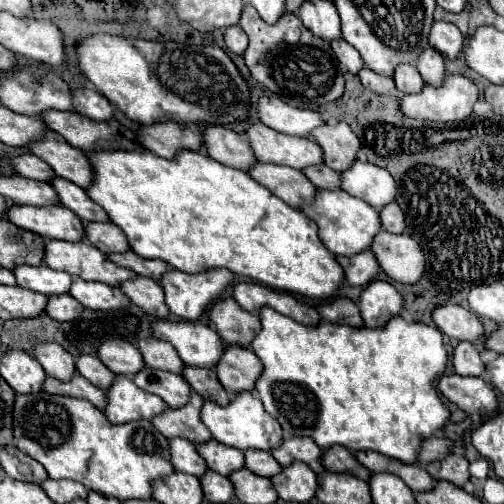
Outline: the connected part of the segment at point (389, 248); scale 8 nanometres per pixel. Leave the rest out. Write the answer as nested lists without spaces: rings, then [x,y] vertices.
[[[378,231],[370,251],[378,259],[382,271],[394,281],[416,283],[424,273],[424,255],[420,253],[420,245],[410,235]]]

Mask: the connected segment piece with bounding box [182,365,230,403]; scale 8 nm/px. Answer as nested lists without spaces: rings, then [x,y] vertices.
[[[184,365],[182,369],[182,377],[188,381],[188,385],[202,395],[204,399],[212,399],[216,403],[228,403],[228,393],[224,391],[224,387],[220,385],[220,381],[216,379],[216,371],[214,369],[206,369],[206,367],[190,367]]]

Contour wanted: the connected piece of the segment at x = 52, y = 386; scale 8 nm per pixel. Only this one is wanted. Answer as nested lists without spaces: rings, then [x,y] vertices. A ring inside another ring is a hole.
[[[82,375],[72,377],[70,381],[60,381],[54,377],[46,377],[44,381],[44,391],[52,395],[68,395],[68,397],[80,397],[90,401],[94,407],[104,409],[104,391],[92,385],[88,379]]]

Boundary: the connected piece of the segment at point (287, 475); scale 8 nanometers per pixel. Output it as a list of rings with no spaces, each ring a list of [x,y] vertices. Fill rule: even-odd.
[[[292,461],[288,467],[282,467],[282,471],[272,475],[270,481],[280,499],[296,503],[308,503],[318,487],[318,475],[302,461]]]

